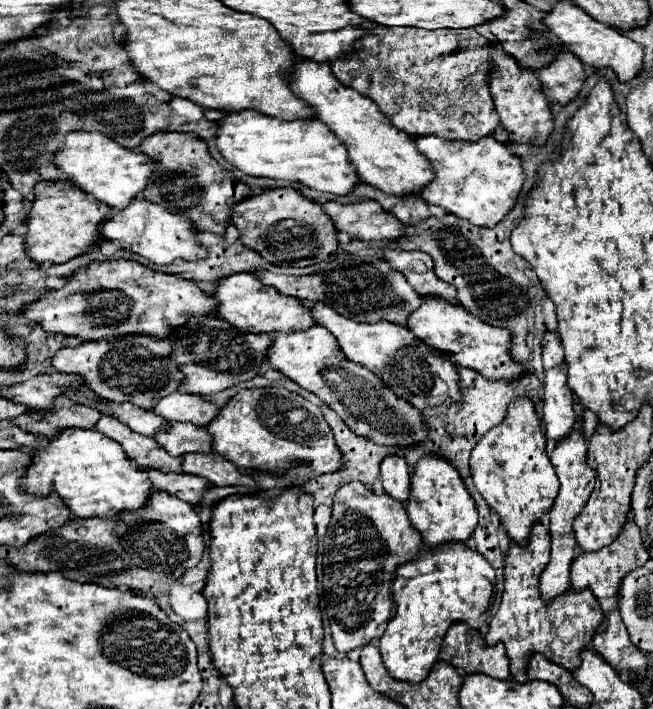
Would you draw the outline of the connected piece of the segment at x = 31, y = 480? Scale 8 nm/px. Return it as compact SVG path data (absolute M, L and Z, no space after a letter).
M64 430L46 450L34 452L34 462L22 476L20 486L36 496L58 492L70 510L80 518L112 520L120 512L140 510L152 492L152 482L146 468L134 464L124 448L98 430Z

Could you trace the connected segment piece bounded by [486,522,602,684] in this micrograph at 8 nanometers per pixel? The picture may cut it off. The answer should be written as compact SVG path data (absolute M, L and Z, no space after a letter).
M542 523L532 526L528 546L518 546L510 542L510 552L506 554L504 568L504 594L500 610L494 614L488 626L486 644L494 646L502 642L510 658L510 672L516 682L528 682L526 666L530 656L540 652L550 662L556 662L568 670L580 666L580 652L590 648L594 628L602 624L602 608L596 602L594 594L588 590L566 592L554 602L544 602L540 596L539 576L550 560L551 538L547 526Z

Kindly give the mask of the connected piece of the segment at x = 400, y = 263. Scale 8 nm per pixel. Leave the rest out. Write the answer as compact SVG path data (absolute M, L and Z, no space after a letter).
M386 250L384 252L386 262L392 264L392 268L400 270L408 284L422 296L438 296L446 302L456 302L456 288L452 284L442 282L434 274L434 262L424 252L406 252L406 250Z

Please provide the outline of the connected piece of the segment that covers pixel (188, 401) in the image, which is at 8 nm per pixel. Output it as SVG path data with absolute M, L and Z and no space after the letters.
M176 392L172 396L158 400L152 412L170 422L192 422L196 426L206 426L210 424L210 420L214 420L214 416L218 416L220 408L204 400L202 396Z

